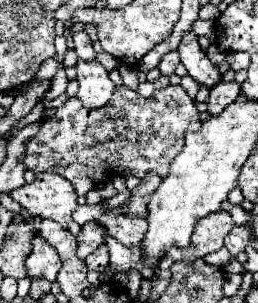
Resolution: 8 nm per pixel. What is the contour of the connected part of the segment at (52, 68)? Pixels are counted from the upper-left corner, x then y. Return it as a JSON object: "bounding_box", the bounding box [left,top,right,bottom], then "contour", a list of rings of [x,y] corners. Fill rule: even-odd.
{"bounding_box":[38,57,60,79],"contour":[[[58,57],[48,59],[48,63],[44,63],[44,65],[38,69],[38,77],[42,77],[42,79],[54,77],[54,75],[58,73],[58,69],[60,69],[60,61],[58,61]]]}

